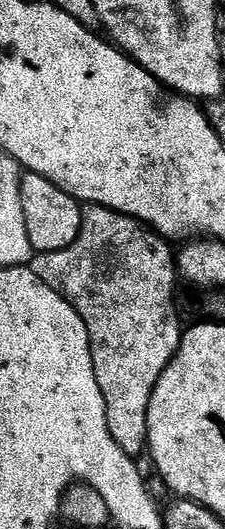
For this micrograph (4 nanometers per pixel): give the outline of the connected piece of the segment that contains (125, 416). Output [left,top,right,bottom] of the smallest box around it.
[30,205,183,456]

